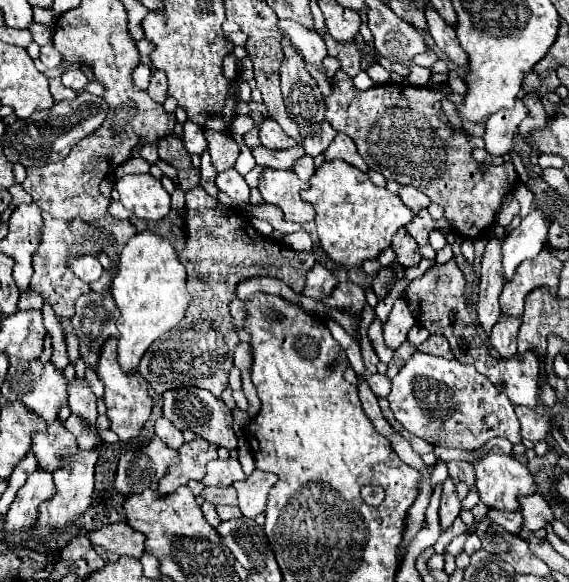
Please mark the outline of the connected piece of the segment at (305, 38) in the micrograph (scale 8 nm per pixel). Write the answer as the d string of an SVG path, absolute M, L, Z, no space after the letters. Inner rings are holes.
M280 19L278 27L280 27L280 33L290 35L290 41L302 51L302 57L306 59L306 63L324 73L322 61L328 55L324 39L316 31L310 31L292 19Z

